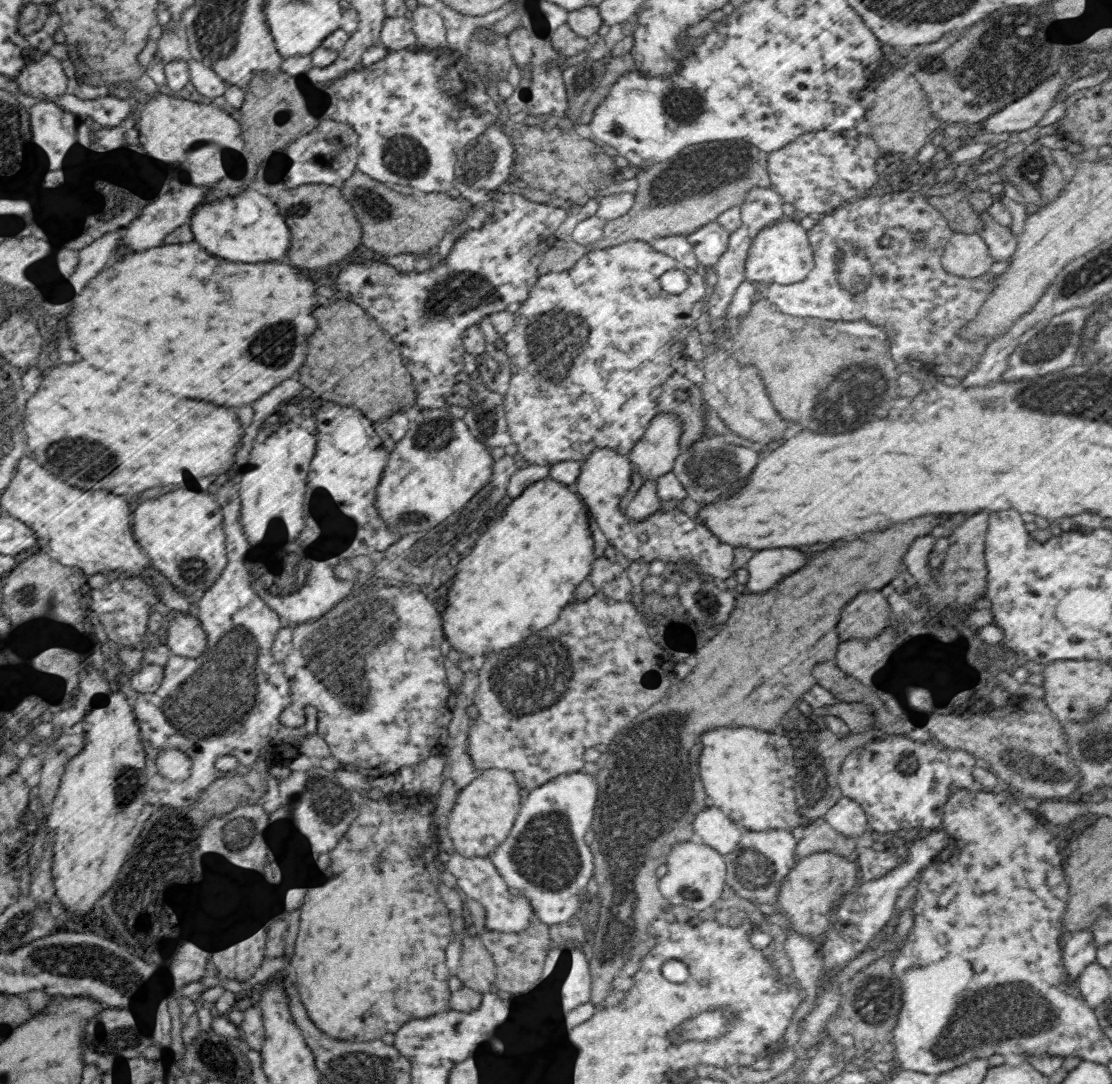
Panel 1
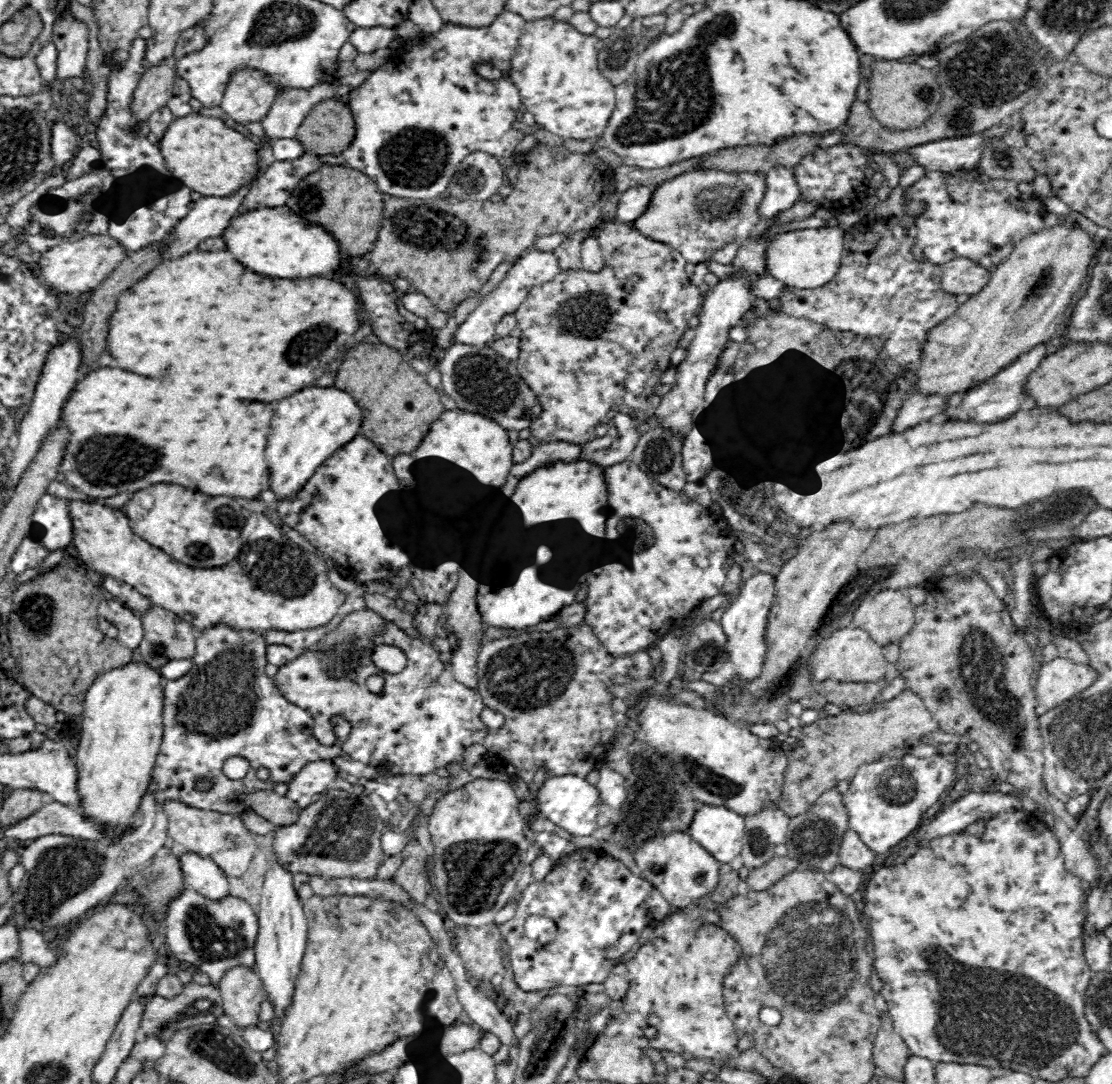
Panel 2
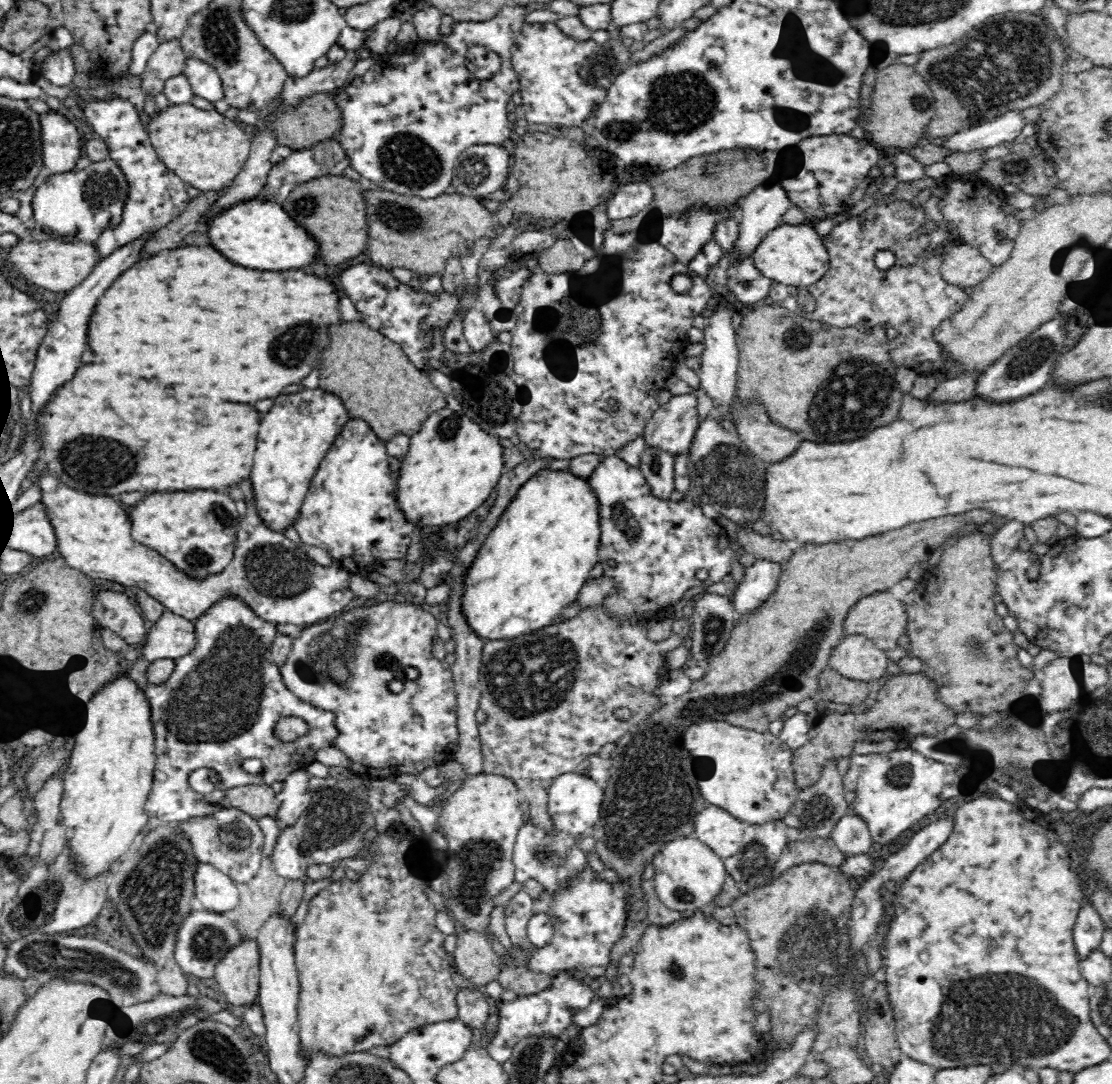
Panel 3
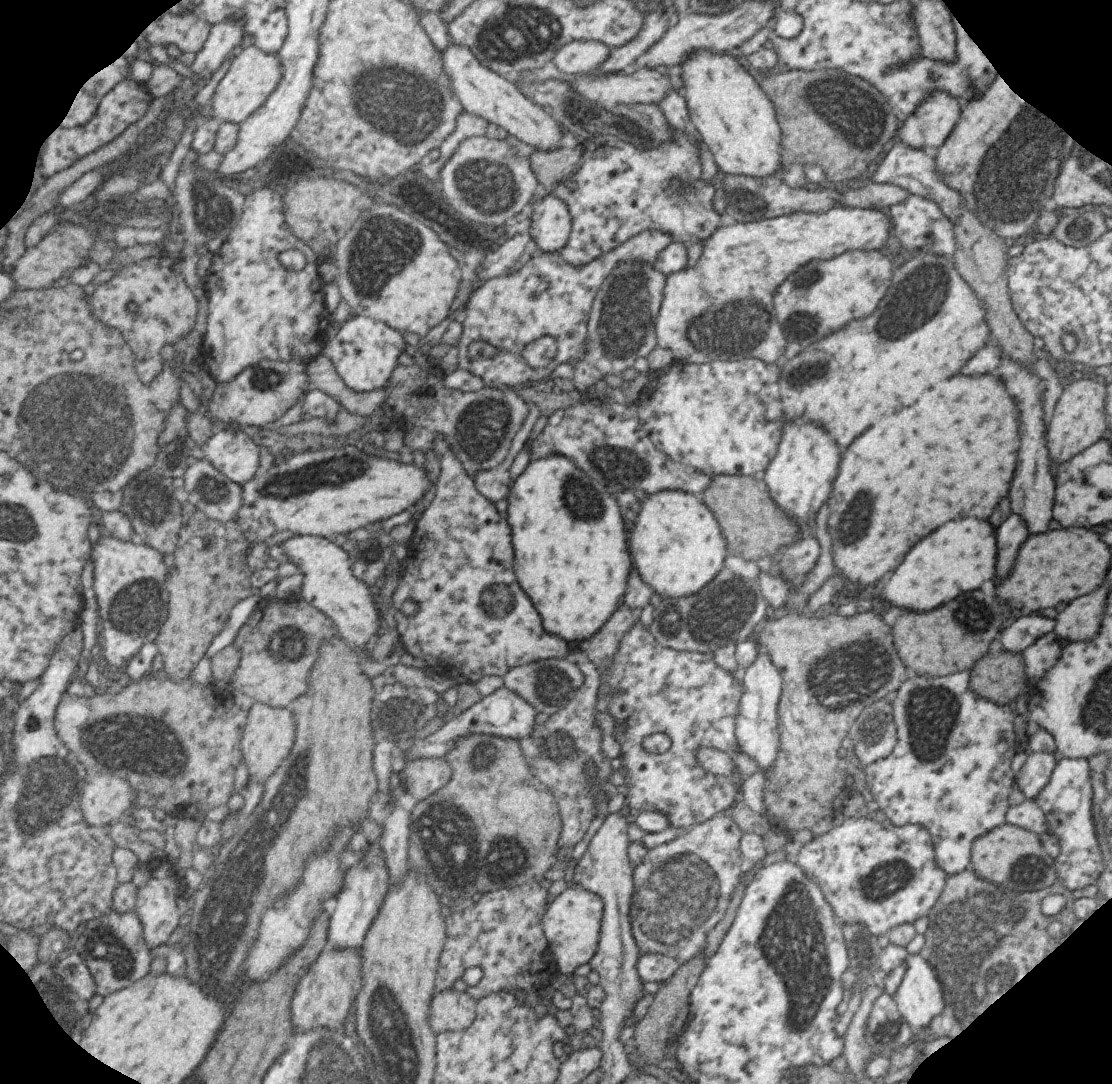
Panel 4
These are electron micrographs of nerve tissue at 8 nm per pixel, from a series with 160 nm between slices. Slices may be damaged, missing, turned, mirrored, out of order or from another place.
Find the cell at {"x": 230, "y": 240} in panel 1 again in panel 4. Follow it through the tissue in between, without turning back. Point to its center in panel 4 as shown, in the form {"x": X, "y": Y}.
{"x": 958, "y": 556}

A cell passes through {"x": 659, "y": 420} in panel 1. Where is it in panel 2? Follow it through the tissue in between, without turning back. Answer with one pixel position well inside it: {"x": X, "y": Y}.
{"x": 728, "y": 300}

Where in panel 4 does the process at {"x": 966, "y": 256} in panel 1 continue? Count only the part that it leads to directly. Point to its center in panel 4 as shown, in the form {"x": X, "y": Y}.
{"x": 449, "y": 1009}

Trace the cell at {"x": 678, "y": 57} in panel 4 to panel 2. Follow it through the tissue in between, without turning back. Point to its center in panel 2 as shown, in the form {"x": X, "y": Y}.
{"x": 50, "y": 769}

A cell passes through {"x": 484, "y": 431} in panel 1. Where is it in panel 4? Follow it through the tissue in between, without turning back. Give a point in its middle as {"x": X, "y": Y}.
{"x": 726, "y": 610}

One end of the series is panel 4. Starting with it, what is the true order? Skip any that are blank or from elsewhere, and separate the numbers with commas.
4, 2, 3, 1

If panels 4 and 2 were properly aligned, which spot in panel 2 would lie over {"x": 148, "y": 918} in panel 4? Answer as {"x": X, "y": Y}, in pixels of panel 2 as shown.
{"x": 1110, "y": 569}

